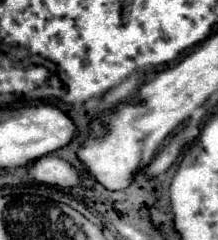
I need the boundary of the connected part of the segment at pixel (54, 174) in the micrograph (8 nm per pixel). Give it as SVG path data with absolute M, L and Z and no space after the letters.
M43 156L35 160L29 168L29 174L43 184L53 184L59 188L71 188L83 184L81 174L67 162L57 156Z

